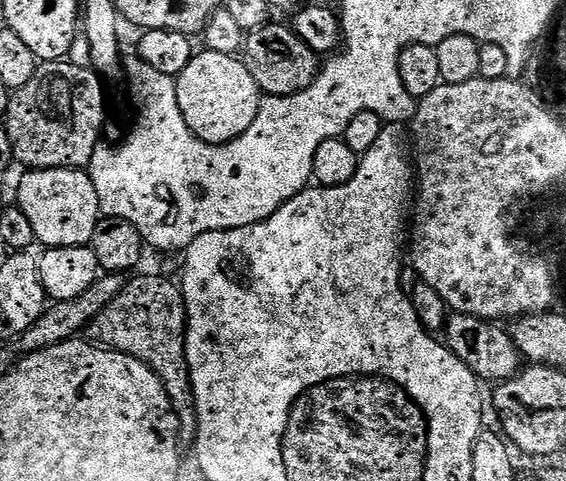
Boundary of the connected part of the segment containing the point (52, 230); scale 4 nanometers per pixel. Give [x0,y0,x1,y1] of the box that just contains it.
[18,169,102,247]

